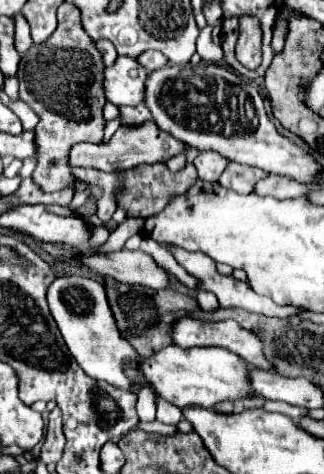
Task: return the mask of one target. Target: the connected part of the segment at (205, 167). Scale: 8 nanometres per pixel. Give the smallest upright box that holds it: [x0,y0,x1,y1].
[194,151,228,181]

